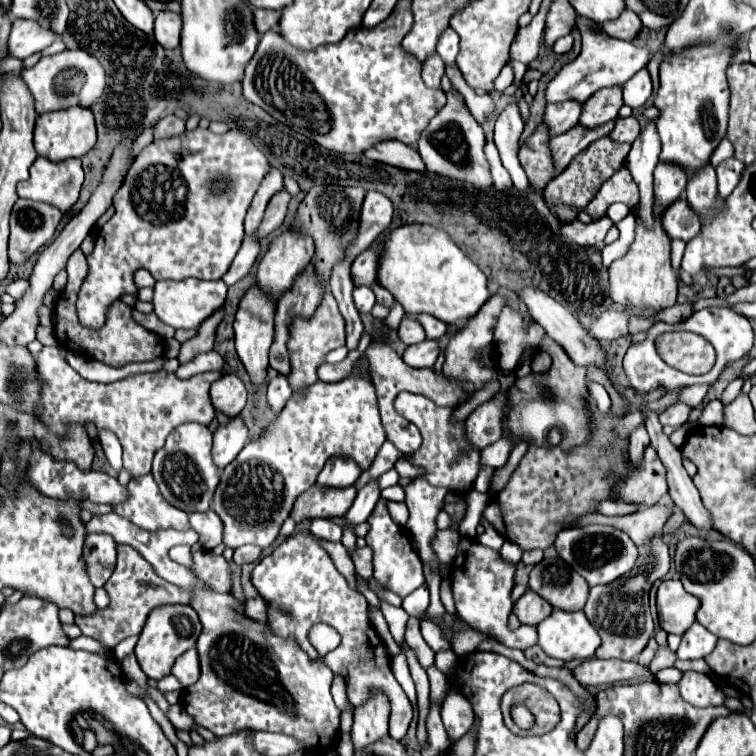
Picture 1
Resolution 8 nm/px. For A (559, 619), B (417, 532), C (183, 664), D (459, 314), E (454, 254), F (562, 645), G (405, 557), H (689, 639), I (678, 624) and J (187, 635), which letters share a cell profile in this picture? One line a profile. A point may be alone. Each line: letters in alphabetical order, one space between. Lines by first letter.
A F
B
C
D E
G
H
I
J

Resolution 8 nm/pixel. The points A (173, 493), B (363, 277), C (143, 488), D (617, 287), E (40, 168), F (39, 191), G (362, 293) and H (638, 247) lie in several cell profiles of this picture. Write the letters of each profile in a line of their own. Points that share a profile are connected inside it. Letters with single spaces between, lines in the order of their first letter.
A
B
C
D H
E F
G

